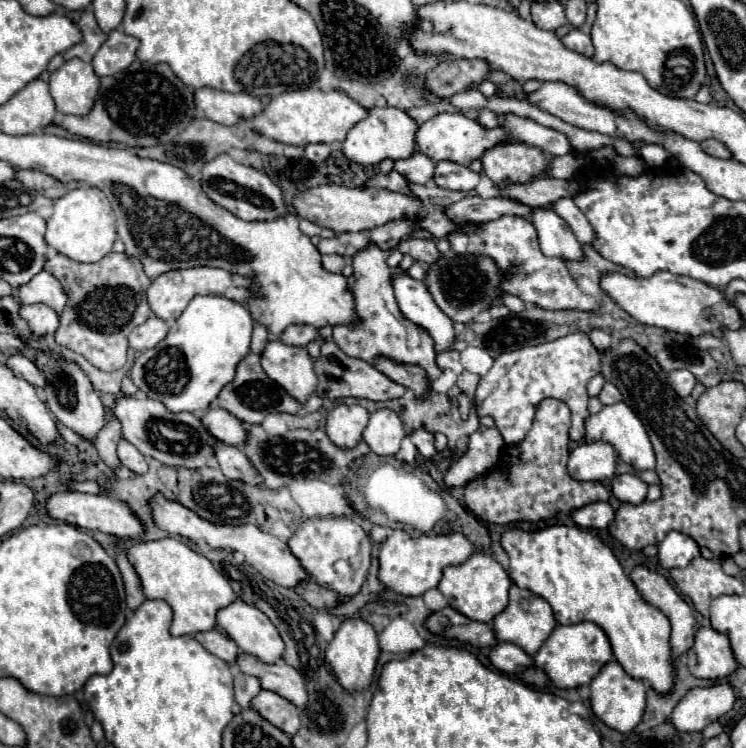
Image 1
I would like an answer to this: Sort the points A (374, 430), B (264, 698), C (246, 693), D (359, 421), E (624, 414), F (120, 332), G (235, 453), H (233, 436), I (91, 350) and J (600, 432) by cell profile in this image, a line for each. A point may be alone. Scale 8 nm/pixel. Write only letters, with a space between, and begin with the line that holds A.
A
B
C
D
E J
F I
G
H

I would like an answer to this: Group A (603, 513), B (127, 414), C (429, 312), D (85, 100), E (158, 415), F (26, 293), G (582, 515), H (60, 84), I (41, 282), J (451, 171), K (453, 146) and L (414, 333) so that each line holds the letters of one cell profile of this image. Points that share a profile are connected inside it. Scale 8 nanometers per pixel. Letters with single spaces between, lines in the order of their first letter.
A G
B E
C
D H
F I
J
K
L

